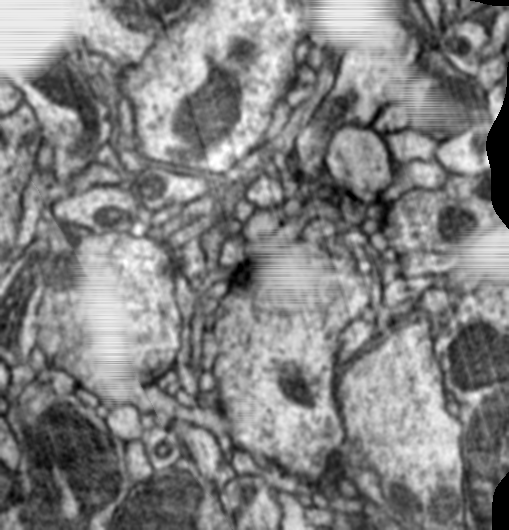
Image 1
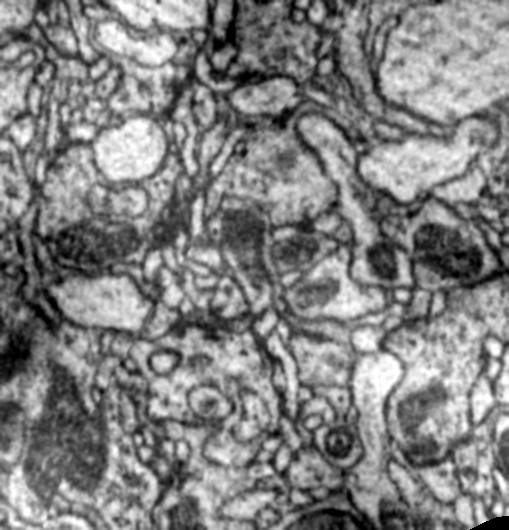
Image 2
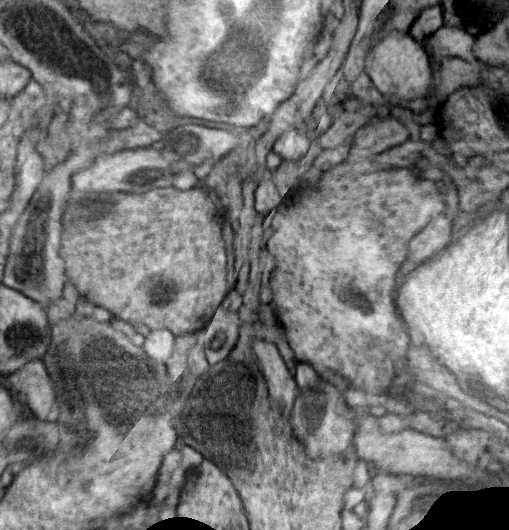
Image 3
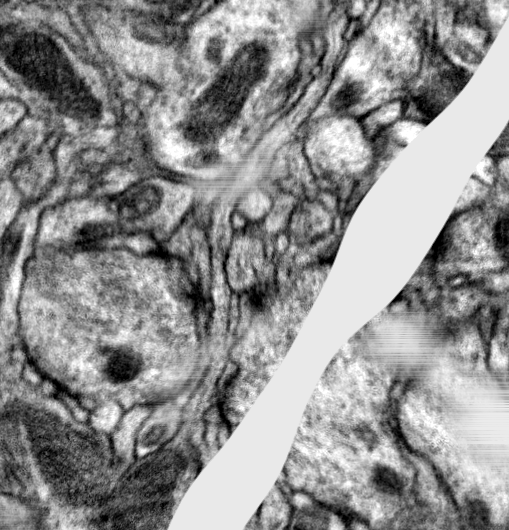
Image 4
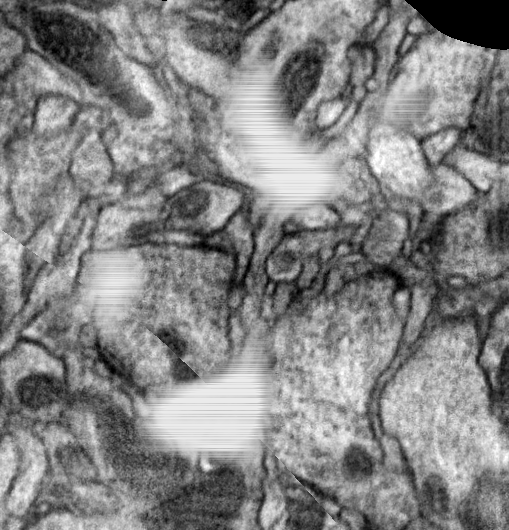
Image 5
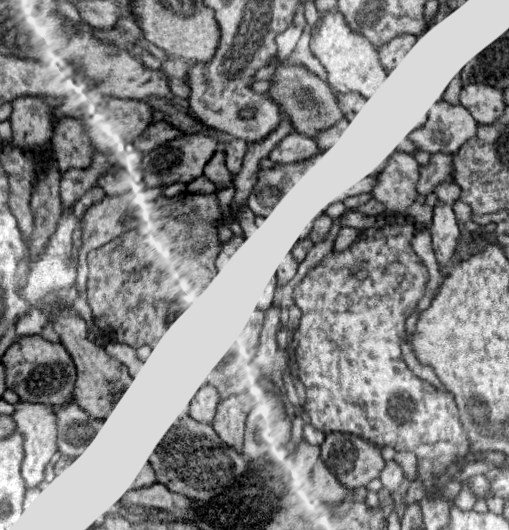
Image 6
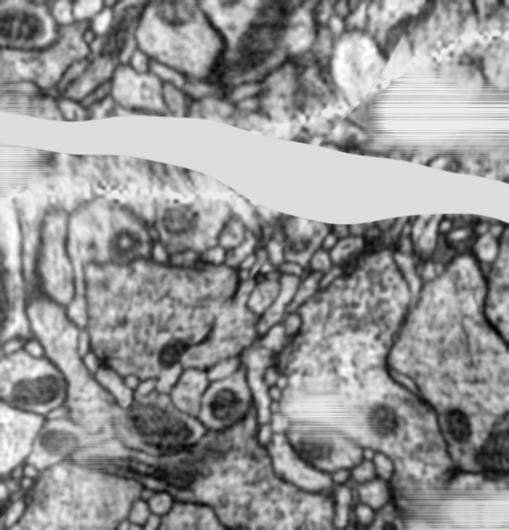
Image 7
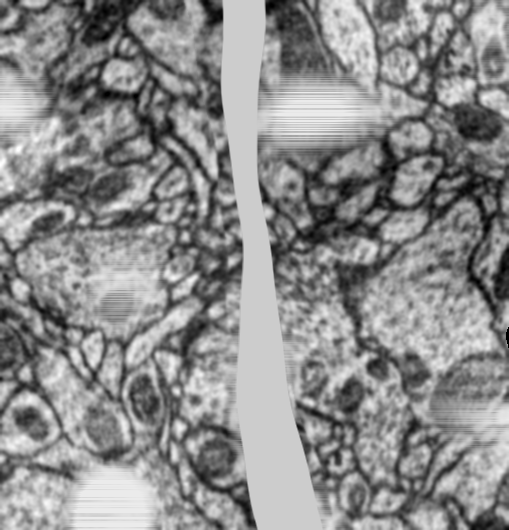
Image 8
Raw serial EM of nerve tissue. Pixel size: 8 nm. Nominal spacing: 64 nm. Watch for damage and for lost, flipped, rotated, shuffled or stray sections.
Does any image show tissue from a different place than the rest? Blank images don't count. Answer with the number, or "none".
2

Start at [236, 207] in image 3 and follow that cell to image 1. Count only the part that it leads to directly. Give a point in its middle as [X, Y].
[195, 260]

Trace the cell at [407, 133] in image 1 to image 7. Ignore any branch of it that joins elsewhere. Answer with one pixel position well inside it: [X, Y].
[506, 66]

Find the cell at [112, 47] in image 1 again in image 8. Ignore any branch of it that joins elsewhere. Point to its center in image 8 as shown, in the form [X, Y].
[286, 43]

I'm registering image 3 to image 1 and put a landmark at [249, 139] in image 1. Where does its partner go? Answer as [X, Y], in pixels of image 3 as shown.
[276, 93]

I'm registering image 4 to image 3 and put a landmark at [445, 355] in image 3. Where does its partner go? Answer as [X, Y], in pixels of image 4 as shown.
[454, 488]

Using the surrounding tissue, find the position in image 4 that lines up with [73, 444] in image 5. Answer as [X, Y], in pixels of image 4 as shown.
[9, 462]

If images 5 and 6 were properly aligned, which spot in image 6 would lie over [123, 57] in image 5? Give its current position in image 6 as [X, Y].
[73, 22]

